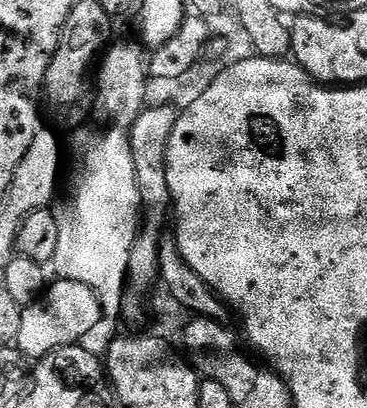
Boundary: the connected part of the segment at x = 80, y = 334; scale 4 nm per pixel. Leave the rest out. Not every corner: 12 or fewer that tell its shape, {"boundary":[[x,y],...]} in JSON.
{"boundary":[[55,278],[22,312],[17,350],[37,361],[103,322],[96,293]]}

